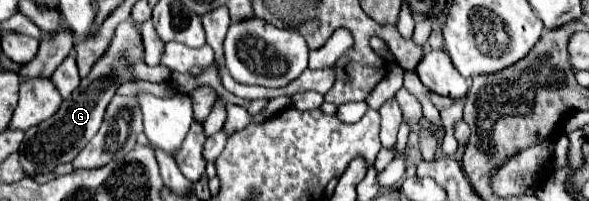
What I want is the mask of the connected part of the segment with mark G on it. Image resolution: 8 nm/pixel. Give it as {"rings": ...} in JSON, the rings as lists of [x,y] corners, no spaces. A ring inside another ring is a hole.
{"rings":[[[133,20],[121,22],[115,30],[115,36],[113,36],[107,52],[95,62],[89,76],[85,76],[81,80],[79,88],[67,100],[61,102],[59,110],[49,120],[37,124],[37,128],[31,126],[31,130],[25,132],[23,146],[19,148],[23,168],[29,174],[39,174],[39,172],[47,174],[55,166],[71,162],[79,154],[79,150],[83,150],[83,146],[99,132],[107,104],[115,96],[117,86],[121,86],[125,82],[133,82],[133,80],[165,82],[171,78],[171,74],[167,70],[151,70],[145,64],[143,54],[145,54],[145,46],[143,46],[143,36],[141,36],[139,24],[135,24]]]}

